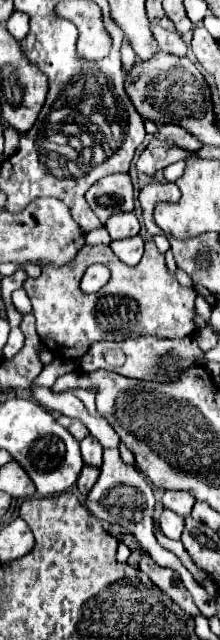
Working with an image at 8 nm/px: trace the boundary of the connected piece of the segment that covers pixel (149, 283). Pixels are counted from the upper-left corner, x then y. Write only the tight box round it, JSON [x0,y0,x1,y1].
[24,241,196,359]

